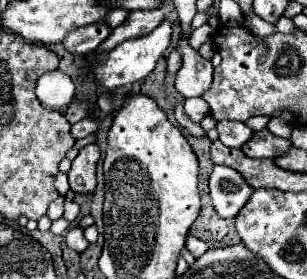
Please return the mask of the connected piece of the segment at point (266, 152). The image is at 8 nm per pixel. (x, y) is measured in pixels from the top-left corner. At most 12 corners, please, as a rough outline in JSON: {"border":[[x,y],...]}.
{"border":[[267,128],[255,132],[243,152],[251,158],[275,158],[291,142]]}

